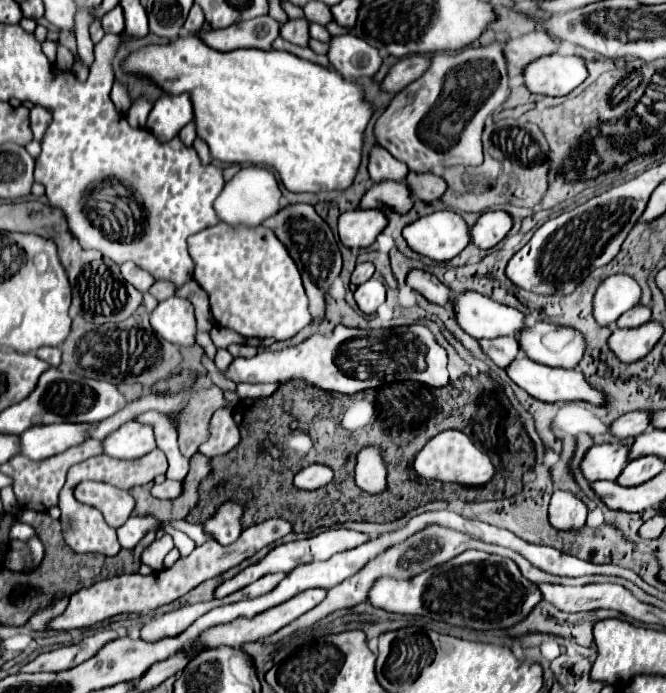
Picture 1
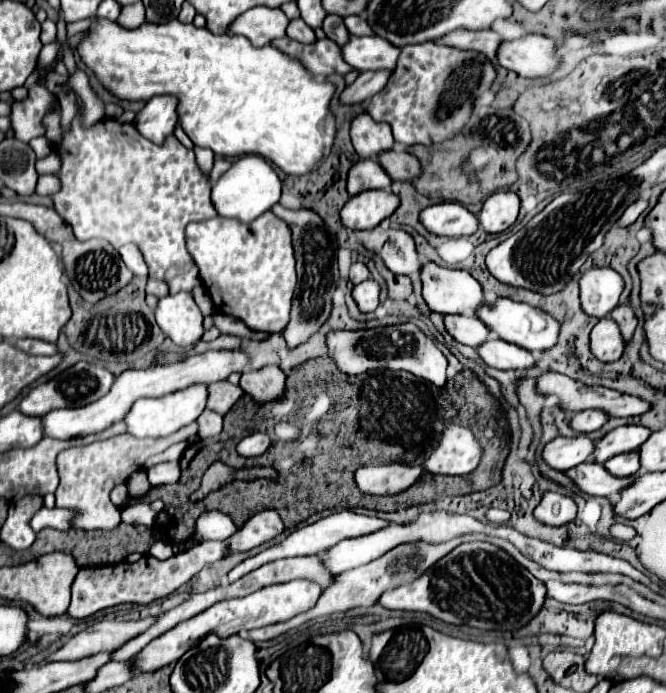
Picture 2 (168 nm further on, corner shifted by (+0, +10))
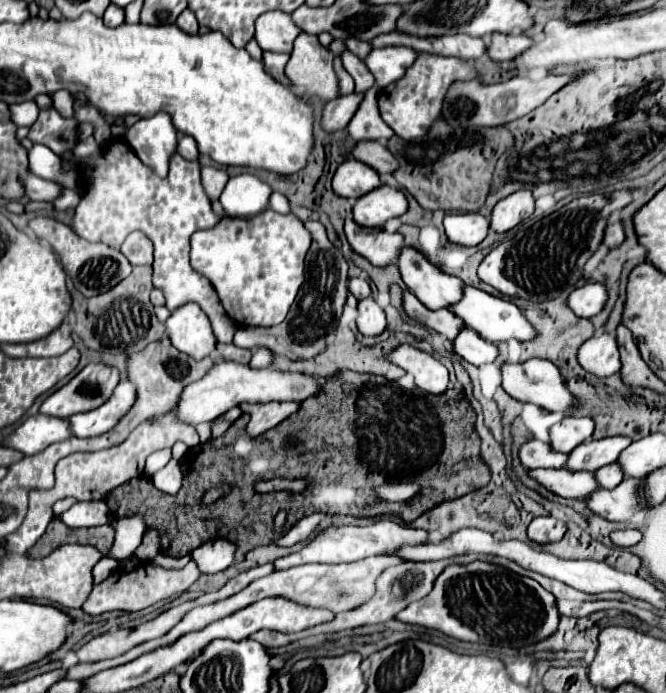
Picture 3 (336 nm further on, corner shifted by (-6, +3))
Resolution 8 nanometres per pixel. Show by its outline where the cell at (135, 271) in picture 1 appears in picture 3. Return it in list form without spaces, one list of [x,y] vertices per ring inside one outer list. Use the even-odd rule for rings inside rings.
[[[134,231],[130,233],[130,237],[122,243],[124,257],[136,267],[136,265],[152,265],[152,245],[150,239],[144,237],[142,233]]]

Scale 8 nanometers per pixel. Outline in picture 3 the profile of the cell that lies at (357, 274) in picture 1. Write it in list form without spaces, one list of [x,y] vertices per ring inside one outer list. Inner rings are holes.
[[[354,277],[354,279],[350,279],[348,289],[350,289],[350,293],[352,293],[356,299],[370,297],[370,285],[368,285],[368,281],[362,279],[362,277]]]

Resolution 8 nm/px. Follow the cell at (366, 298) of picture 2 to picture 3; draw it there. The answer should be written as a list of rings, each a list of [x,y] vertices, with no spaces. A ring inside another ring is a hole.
[[[366,297],[358,303],[358,329],[364,335],[380,335],[386,329],[386,317],[382,307],[372,299]]]

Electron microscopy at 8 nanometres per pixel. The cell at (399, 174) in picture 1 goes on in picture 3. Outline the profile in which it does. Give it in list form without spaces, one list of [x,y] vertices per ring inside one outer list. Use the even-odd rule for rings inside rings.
[[[376,85],[366,91],[366,97],[358,107],[358,113],[352,117],[348,125],[348,133],[354,139],[354,143],[376,141],[376,139],[388,141],[390,137],[394,137],[394,131],[382,121],[378,113],[378,99],[376,99],[378,91],[380,89]]]

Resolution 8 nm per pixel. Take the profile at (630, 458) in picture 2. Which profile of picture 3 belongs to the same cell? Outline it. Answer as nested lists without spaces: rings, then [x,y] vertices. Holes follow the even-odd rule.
[[[618,463],[614,465],[604,465],[604,469],[598,469],[596,471],[598,475],[598,483],[604,487],[604,489],[614,489],[618,483],[622,483],[624,479],[624,473],[622,473],[622,467]]]

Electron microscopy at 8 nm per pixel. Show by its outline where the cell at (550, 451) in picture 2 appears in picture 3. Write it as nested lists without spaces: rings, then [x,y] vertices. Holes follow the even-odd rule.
[[[532,439],[520,449],[520,461],[528,469],[564,469],[568,453],[558,453],[548,443]]]

